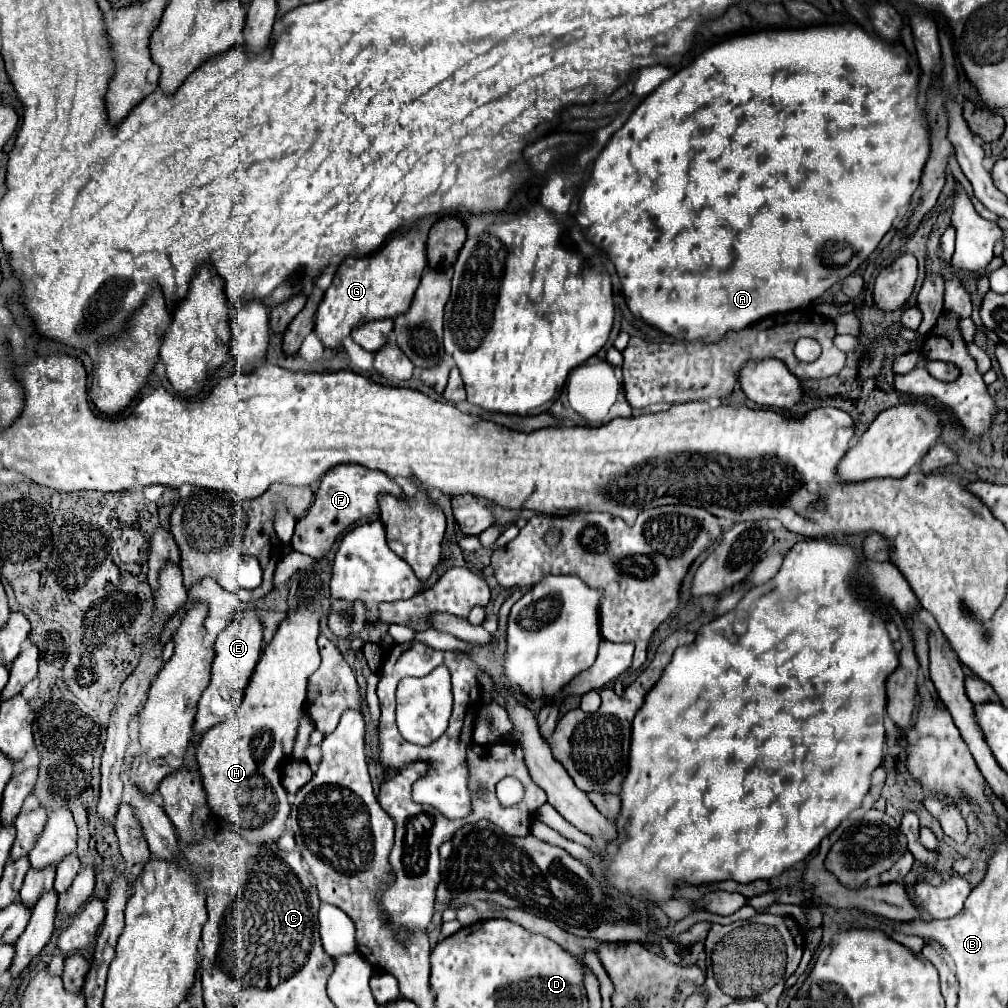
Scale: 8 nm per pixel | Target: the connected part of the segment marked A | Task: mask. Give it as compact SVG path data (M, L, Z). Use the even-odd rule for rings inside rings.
M854 23L818 25L818 27L808 27L808 29L778 29L778 31L768 29L768 31L736 35L736 37L730 37L726 41L720 41L714 47L706 49L694 63L680 69L676 75L672 75L668 81L664 81L660 87L656 87L654 93L650 93L636 107L636 111L630 115L630 119L624 123L624 127L618 129L610 137L604 151L594 161L594 167L592 167L592 173L590 173L588 181L582 187L582 193L580 193L580 199L578 199L578 211L574 215L576 223L582 227L582 233L590 243L594 243L598 249L602 247L602 251L606 255L612 255L612 261L616 265L618 277L620 277L620 283L622 283L622 293L626 297L626 303L628 303L630 311L636 317L642 317L646 323L658 327L660 331L664 331L664 333L668 333L668 335L672 335L676 339L682 339L682 341L694 341L694 339L718 341L718 337L724 337L726 331L744 329L746 325L752 325L752 321L764 319L764 317L774 315L774 313L786 313L786 311L808 307L816 297L820 297L824 293L824 289L830 289L838 279L852 275L868 259L868 255L876 249L876 245L882 241L882 237L890 231L894 219L898 217L900 207L906 207L910 203L912 193L916 191L916 187L920 183L922 169L924 169L924 165L928 161L928 153L930 153L930 127L928 127L924 107L918 105L918 95L920 95L918 79L920 79L920 65L916 63L916 57L906 57L906 51L904 51L902 45L894 47L892 43L866 33L864 29L860 29Z

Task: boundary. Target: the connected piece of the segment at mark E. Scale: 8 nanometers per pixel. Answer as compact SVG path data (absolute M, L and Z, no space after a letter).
M248 609L242 611L234 621L228 623L228 627L218 635L216 639L216 659L212 663L212 675L210 675L210 683L204 689L200 701L198 701L198 713L196 713L196 721L194 721L194 739L192 743L198 741L200 733L204 733L206 729L226 721L228 715L234 713L234 709L238 709L238 705L242 703L244 697L244 689L250 681L252 669L256 667L260 653L262 653L262 645L264 645L264 633L262 633L262 619L258 617L256 609Z

